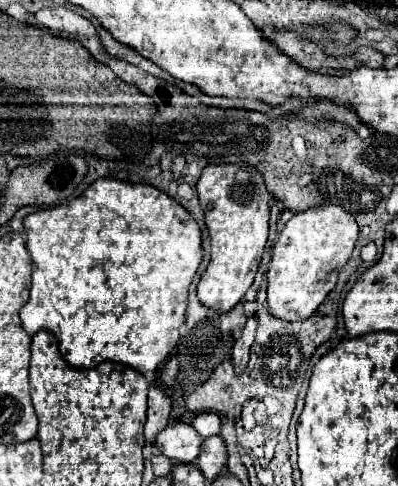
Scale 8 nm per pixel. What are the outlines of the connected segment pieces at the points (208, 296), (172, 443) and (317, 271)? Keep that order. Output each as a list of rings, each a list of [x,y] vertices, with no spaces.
[[[223,164],[223,166],[209,166],[201,172],[201,178],[197,182],[199,202],[205,210],[205,226],[211,236],[211,262],[201,276],[197,284],[197,298],[203,306],[213,308],[217,312],[231,312],[235,304],[239,304],[245,296],[245,292],[251,288],[253,278],[257,274],[263,248],[267,244],[267,232],[269,232],[269,192],[265,188],[263,176],[255,168],[243,168],[237,164]]]
[[[171,422],[155,438],[155,446],[175,462],[193,462],[201,450],[203,438],[191,424]]]
[[[315,206],[293,214],[279,234],[267,270],[269,314],[283,322],[305,322],[333,290],[359,236],[355,218],[341,206]]]

